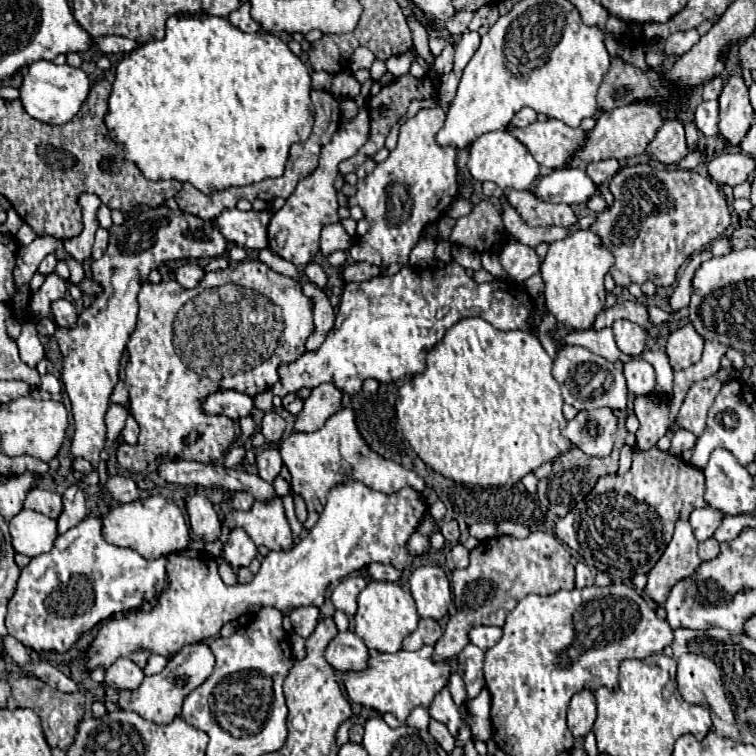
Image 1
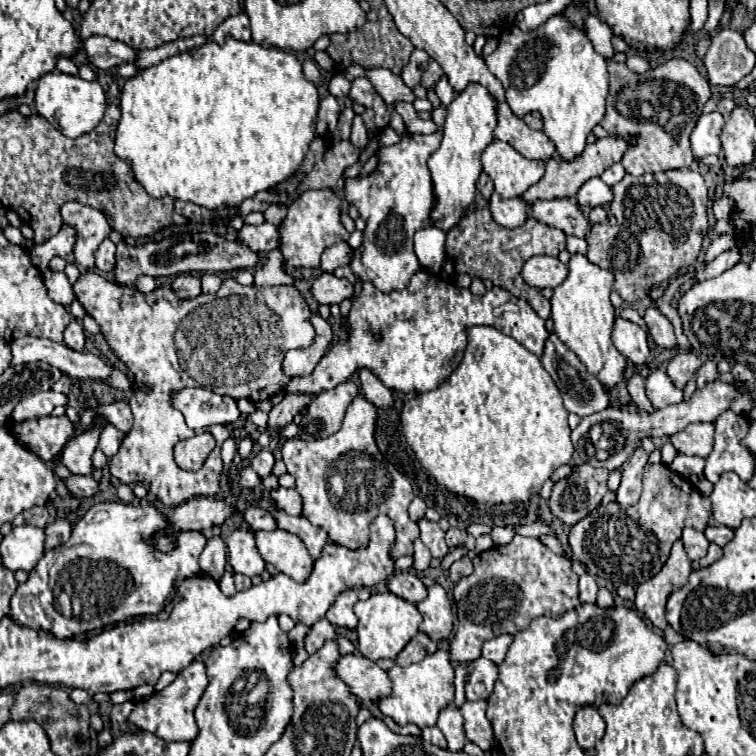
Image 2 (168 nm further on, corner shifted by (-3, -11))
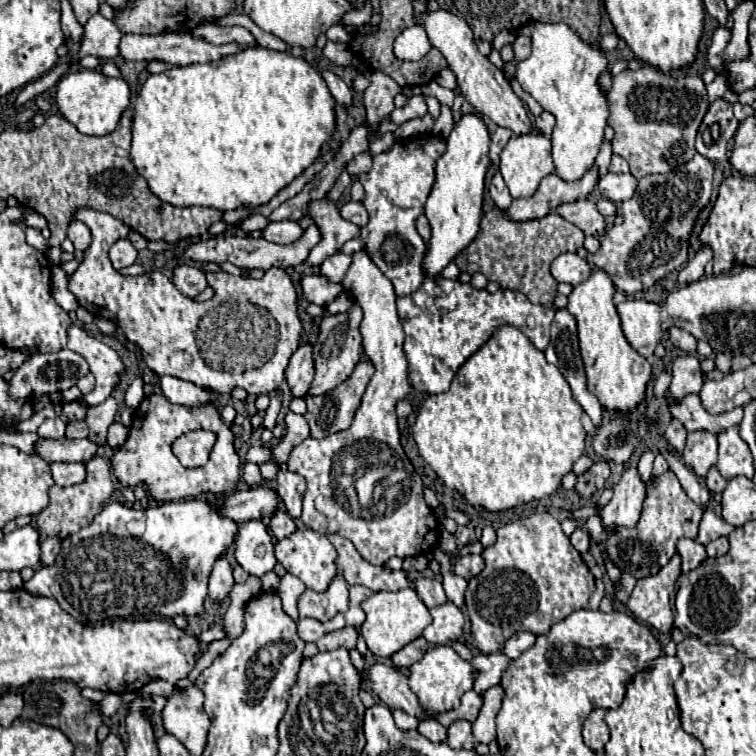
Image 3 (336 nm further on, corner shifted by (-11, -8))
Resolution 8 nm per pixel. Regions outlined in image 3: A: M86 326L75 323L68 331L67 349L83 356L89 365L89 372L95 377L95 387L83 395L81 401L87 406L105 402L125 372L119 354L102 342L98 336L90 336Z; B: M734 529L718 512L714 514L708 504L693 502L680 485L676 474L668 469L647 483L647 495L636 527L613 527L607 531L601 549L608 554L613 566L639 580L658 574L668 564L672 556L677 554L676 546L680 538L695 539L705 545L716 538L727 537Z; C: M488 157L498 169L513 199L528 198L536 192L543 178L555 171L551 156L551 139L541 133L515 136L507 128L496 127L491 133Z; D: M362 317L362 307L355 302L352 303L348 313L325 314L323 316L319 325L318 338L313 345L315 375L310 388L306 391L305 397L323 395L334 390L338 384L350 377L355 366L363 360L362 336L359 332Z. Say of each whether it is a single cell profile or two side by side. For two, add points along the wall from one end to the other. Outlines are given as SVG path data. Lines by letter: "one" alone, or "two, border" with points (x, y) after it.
A: one
B: two, border (708, 506), (699, 521), (696, 538)
C: two, border (512, 134), (501, 147), (498, 154), (498, 169)
D: one

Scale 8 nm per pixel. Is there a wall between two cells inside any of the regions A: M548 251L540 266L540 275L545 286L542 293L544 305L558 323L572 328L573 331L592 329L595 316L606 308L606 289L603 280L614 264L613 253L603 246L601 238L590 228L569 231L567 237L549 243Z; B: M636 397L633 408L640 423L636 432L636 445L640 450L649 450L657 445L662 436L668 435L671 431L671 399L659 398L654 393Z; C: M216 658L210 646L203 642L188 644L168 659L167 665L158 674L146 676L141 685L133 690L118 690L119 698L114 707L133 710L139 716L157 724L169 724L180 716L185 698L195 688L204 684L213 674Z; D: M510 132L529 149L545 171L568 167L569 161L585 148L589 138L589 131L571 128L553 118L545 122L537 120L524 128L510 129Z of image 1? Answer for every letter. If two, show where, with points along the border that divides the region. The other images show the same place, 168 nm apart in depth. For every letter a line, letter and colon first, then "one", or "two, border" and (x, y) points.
A: one
B: one
C: one
D: one

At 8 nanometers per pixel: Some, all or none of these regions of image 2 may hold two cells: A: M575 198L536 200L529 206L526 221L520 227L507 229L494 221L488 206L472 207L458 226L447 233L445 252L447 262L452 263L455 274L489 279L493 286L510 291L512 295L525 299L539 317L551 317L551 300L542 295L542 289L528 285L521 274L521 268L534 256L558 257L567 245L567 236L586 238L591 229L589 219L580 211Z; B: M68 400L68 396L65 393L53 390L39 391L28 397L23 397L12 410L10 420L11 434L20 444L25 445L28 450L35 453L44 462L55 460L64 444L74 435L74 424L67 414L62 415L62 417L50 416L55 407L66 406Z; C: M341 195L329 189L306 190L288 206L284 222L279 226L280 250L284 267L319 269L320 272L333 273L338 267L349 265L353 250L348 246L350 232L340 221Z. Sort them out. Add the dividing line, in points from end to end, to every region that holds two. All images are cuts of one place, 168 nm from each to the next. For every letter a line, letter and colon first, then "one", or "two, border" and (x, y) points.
A: two, border (528, 213), (549, 226), (556, 226), (567, 235)
B: two, border (49, 416), (29, 419), (10, 423)
C: two, border (346, 242), (342, 240), (328, 246), (321, 253), (319, 268)

